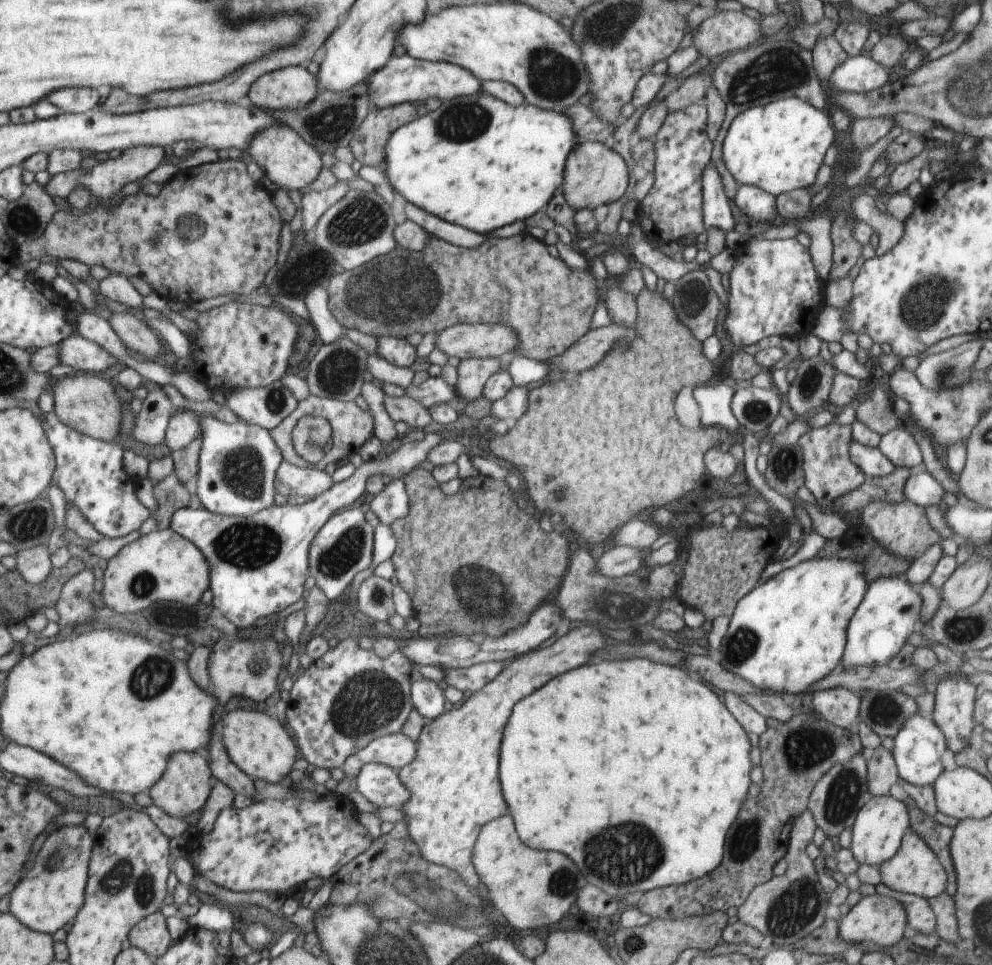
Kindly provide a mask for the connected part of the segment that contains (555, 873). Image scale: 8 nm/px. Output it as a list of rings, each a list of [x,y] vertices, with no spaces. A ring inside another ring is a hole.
[[[508,812],[501,817],[487,822],[478,835],[473,850],[473,863],[480,877],[481,882],[488,888],[490,901],[495,910],[500,910],[508,924],[518,930],[538,930],[552,926],[560,922],[570,910],[570,906],[576,902],[578,892],[586,886],[586,880],[582,872],[576,868],[576,864],[560,854],[560,852],[538,852],[527,847],[520,842],[516,828],[514,828],[514,819]]]

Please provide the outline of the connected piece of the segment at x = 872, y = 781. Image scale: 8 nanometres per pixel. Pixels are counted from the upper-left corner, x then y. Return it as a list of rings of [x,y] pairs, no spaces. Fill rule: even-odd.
[[[882,745],[867,754],[867,783],[872,797],[889,794],[891,783],[898,778],[892,754]]]

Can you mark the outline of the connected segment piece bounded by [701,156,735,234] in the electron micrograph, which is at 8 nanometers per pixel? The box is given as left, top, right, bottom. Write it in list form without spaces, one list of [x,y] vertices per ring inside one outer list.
[[[712,156],[710,163],[708,163],[704,170],[701,172],[701,183],[702,183],[702,192],[703,192],[703,221],[705,230],[709,228],[719,228],[727,234],[730,230],[734,229],[734,220],[732,219],[732,208],[728,203],[728,198],[725,195],[723,189],[723,182],[721,179],[721,174],[718,172],[717,166],[712,163]]]

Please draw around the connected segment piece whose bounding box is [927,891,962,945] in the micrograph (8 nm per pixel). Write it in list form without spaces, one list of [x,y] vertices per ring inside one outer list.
[[[944,891],[938,896],[927,899],[927,901],[932,907],[937,920],[935,931],[946,942],[952,942],[956,945],[962,938],[958,934],[955,899]]]

